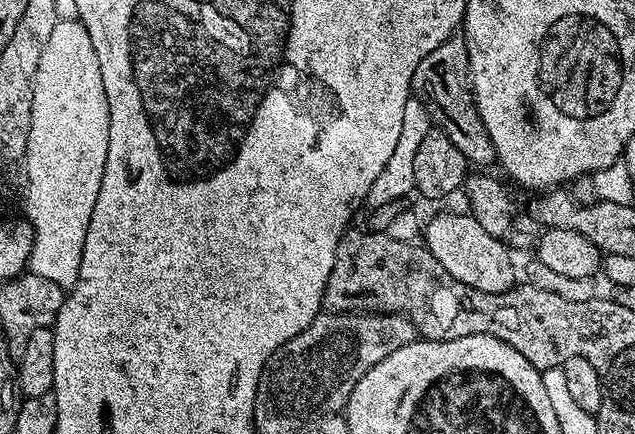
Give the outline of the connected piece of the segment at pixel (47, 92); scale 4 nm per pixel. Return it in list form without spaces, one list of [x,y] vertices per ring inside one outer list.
[[[60,20],[56,28],[48,36],[48,44],[44,44],[44,53],[40,55],[40,64],[34,77],[36,93],[32,96],[32,120],[26,141],[24,159],[24,186],[26,182],[25,217],[34,228],[34,247],[28,263],[29,273],[44,276],[44,280],[52,280],[52,284],[69,292],[80,276],[80,256],[84,252],[84,236],[88,236],[88,220],[92,220],[92,208],[96,208],[96,196],[100,196],[100,180],[104,176],[104,164],[108,160],[108,96],[104,96],[104,80],[100,80],[100,60],[96,60],[96,48],[92,48],[92,36],[88,36],[88,28],[74,20]]]

